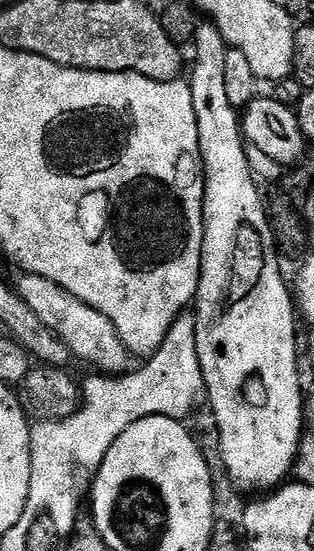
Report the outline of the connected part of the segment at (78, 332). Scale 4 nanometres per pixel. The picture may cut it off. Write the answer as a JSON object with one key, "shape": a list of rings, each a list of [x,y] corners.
{"shape":[[[25,273],[19,276],[16,282],[18,296],[26,302],[28,309],[32,309],[32,313],[36,313],[36,317],[40,317],[40,321],[44,321],[44,325],[48,325],[48,329],[52,329],[52,333],[56,333],[56,337],[60,337],[60,341],[64,341],[64,345],[68,345],[77,360],[87,359],[100,370],[111,371],[114,377],[131,366],[132,356],[119,337],[116,325],[112,325],[112,321],[104,317],[100,309],[92,309],[92,305],[80,301],[76,293],[68,293],[68,289],[56,285],[56,281],[48,281],[48,277]]]}

